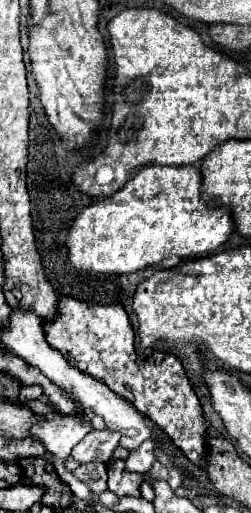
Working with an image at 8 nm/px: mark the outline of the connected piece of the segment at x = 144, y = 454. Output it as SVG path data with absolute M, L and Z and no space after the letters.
M145 440L137 450L129 452L129 458L125 460L125 470L145 474L153 466L153 460L155 460L153 448L155 448L155 442L153 440Z

